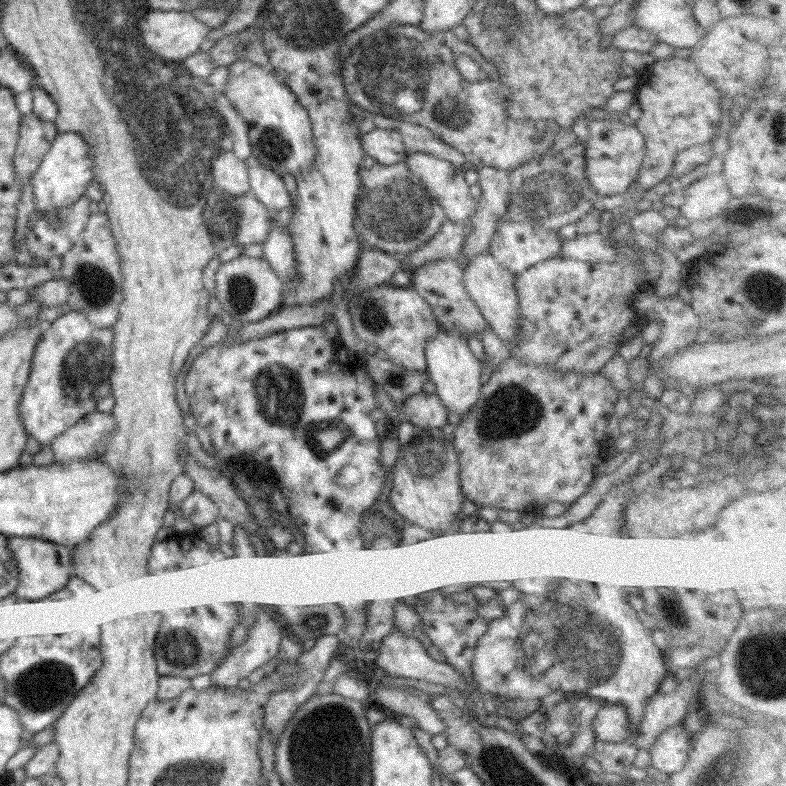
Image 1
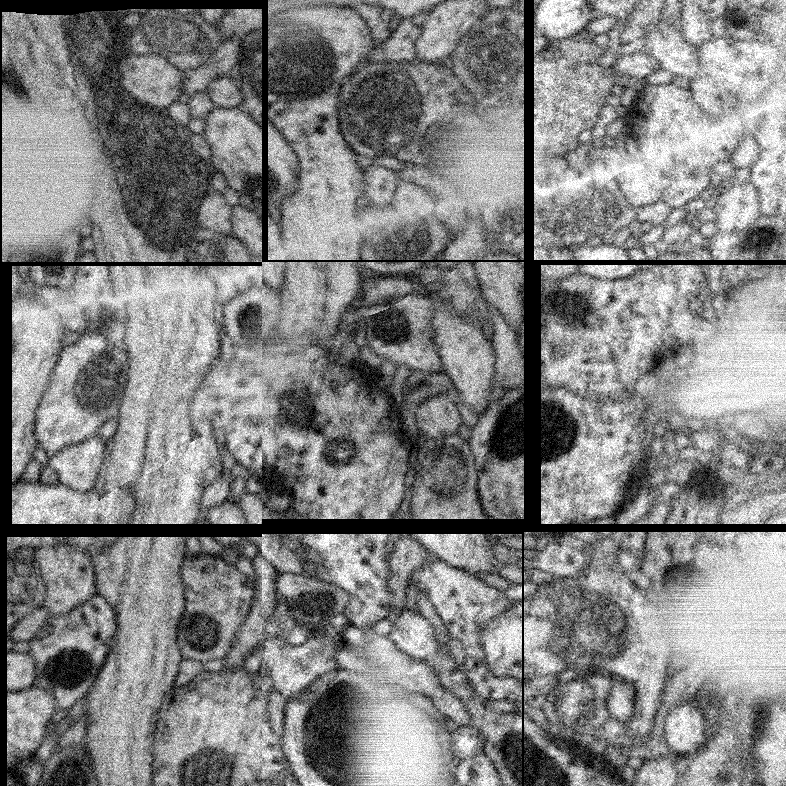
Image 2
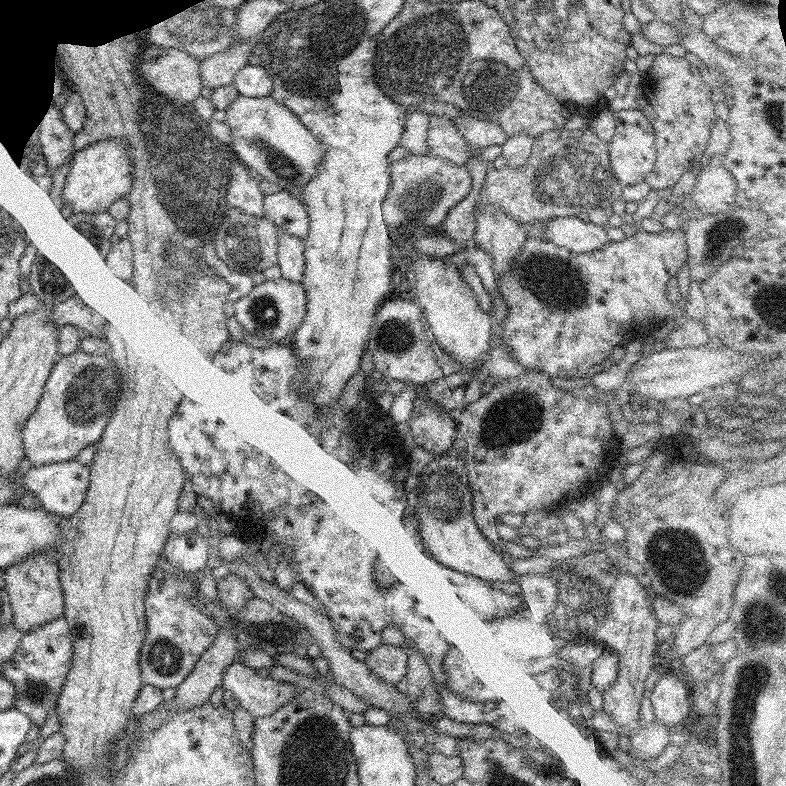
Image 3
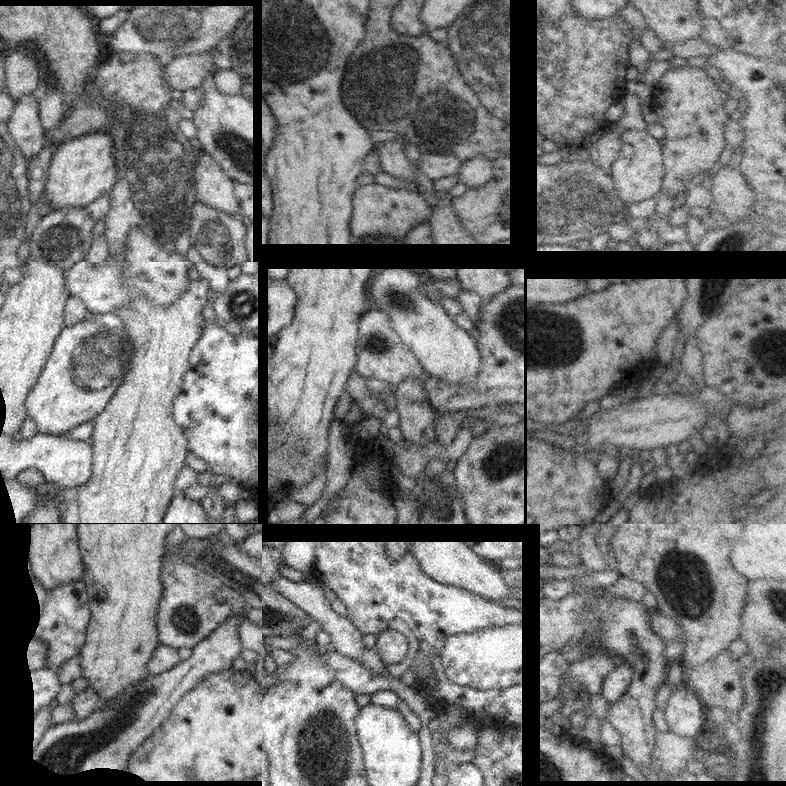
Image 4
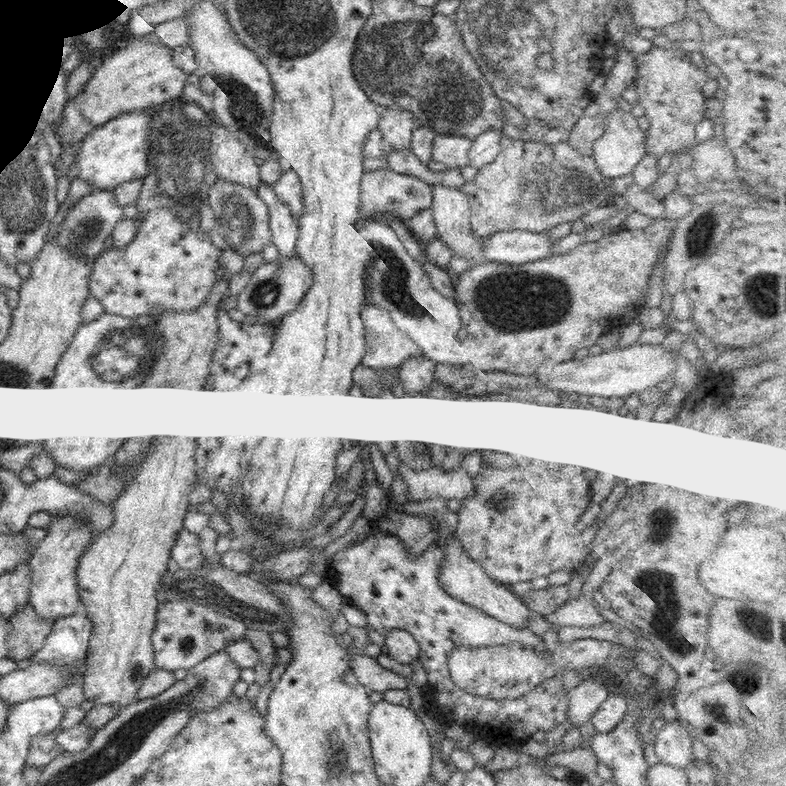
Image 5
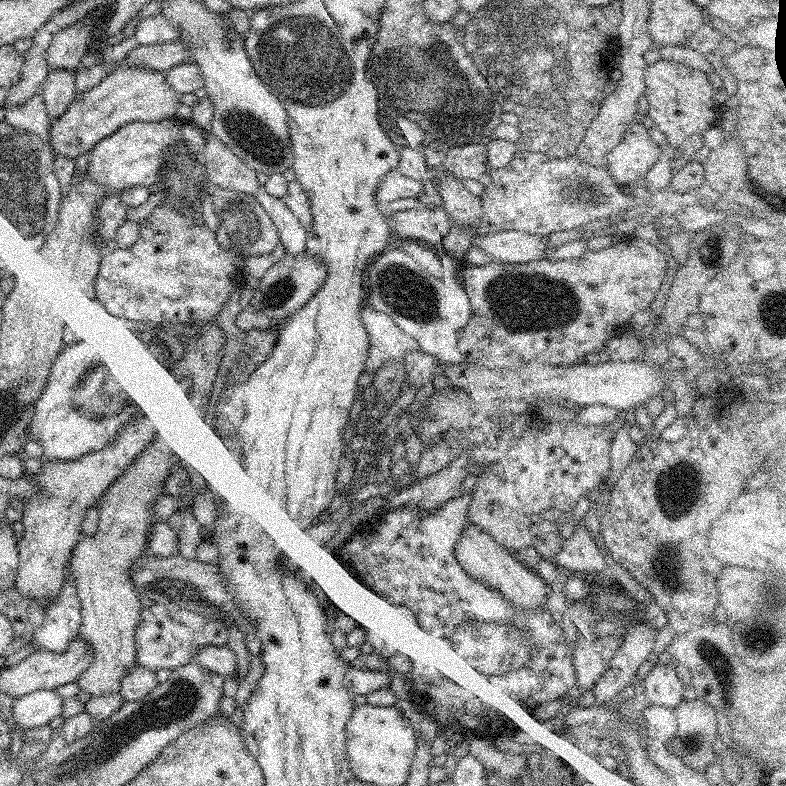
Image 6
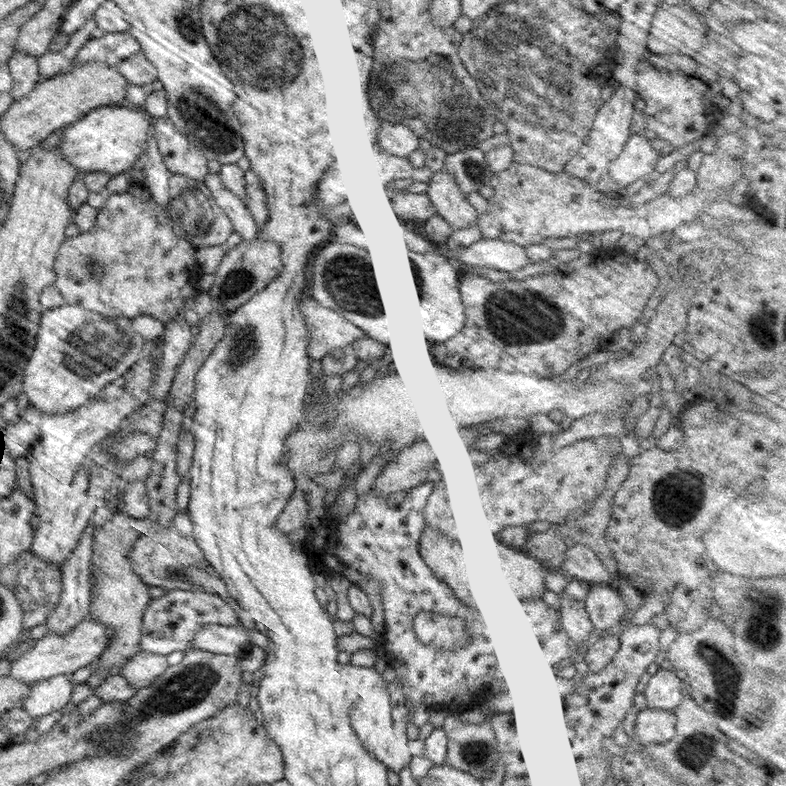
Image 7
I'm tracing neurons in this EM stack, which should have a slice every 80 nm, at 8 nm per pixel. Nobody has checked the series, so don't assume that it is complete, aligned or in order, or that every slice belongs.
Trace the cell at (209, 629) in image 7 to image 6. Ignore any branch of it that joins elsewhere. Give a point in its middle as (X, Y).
(221, 660)

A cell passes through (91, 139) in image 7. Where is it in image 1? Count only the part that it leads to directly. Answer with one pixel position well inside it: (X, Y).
(67, 172)

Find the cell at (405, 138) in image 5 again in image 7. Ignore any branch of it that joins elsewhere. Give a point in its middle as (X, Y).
(397, 140)

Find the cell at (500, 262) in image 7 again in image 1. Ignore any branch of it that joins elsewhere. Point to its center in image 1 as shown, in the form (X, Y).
(593, 247)

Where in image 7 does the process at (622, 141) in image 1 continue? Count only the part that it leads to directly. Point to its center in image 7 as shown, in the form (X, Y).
(639, 159)

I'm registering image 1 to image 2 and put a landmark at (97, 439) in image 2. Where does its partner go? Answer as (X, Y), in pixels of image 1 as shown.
(88, 419)

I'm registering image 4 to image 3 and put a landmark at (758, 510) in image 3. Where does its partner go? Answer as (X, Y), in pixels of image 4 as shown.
(763, 536)

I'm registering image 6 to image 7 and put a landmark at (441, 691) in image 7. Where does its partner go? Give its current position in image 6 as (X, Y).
(472, 717)

